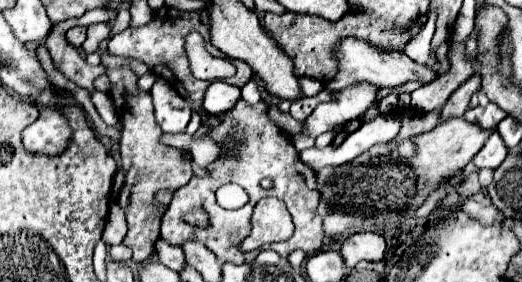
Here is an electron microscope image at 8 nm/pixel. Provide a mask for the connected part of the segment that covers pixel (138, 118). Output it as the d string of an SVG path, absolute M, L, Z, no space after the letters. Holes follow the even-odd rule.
M104 52L102 64L108 70L108 78L112 82L110 96L114 102L118 102L118 114L124 124L120 154L122 154L122 168L126 172L126 180L124 180L124 188L116 198L128 222L128 234L122 244L132 250L132 262L141 263L148 259L152 246L160 235L161 218L164 212L160 212L154 206L154 194L162 188L178 190L192 178L194 172L192 172L192 162L186 158L184 150L162 144L162 130L152 116L152 98L148 92L140 92L136 88L138 76L128 68L128 60L114 58L108 52ZM120 98L122 98L122 110L120 110Z

